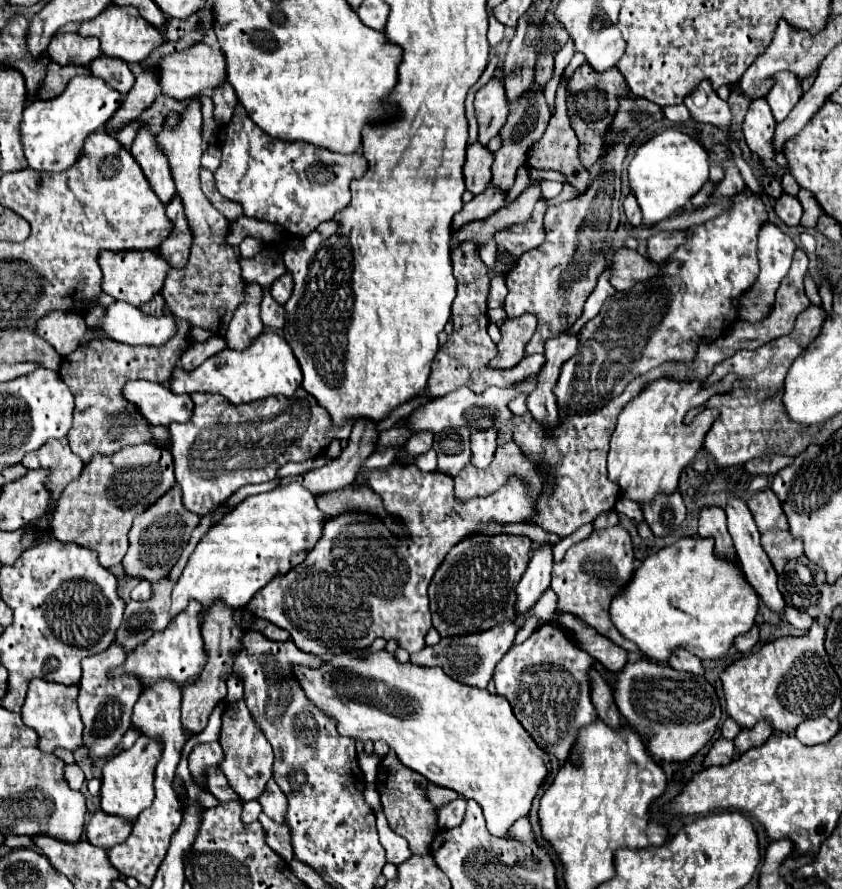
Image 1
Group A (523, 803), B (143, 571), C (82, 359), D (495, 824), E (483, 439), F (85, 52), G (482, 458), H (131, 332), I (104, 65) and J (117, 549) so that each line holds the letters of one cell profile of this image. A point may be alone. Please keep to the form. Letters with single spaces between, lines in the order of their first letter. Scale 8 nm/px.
A D
B
C
E G
F
H
I
J

